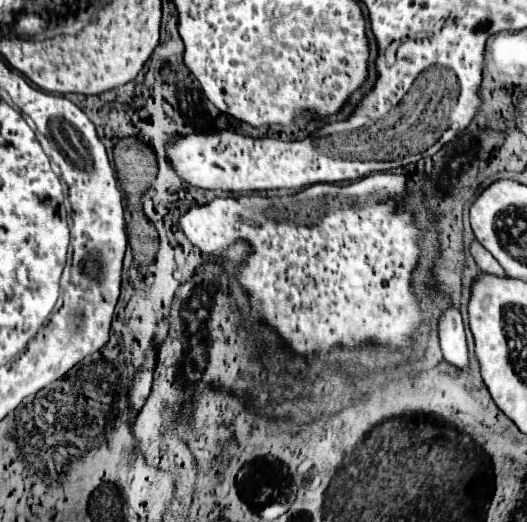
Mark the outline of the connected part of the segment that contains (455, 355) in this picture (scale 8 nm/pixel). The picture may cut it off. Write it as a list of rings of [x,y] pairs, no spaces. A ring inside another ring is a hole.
[[[449,307],[441,313],[437,333],[439,333],[439,345],[441,345],[441,351],[443,351],[443,357],[451,365],[465,369],[469,365],[467,341],[465,341],[461,313],[455,307]]]

